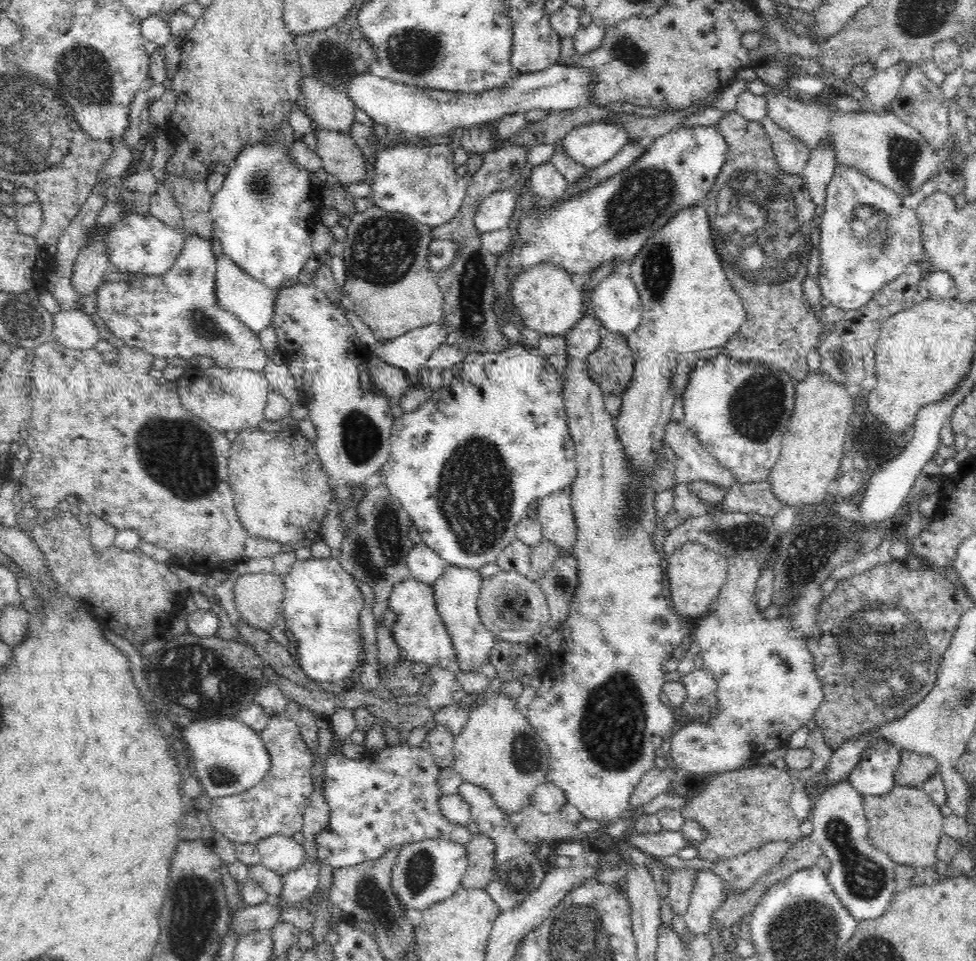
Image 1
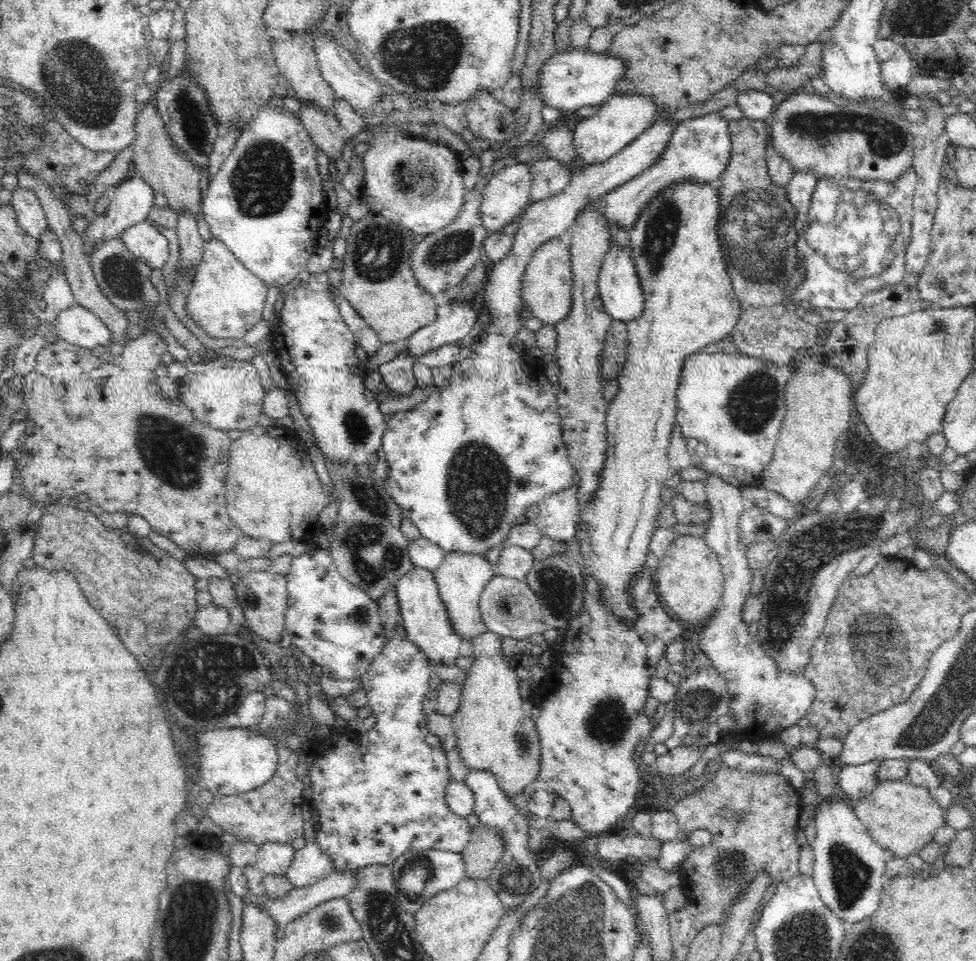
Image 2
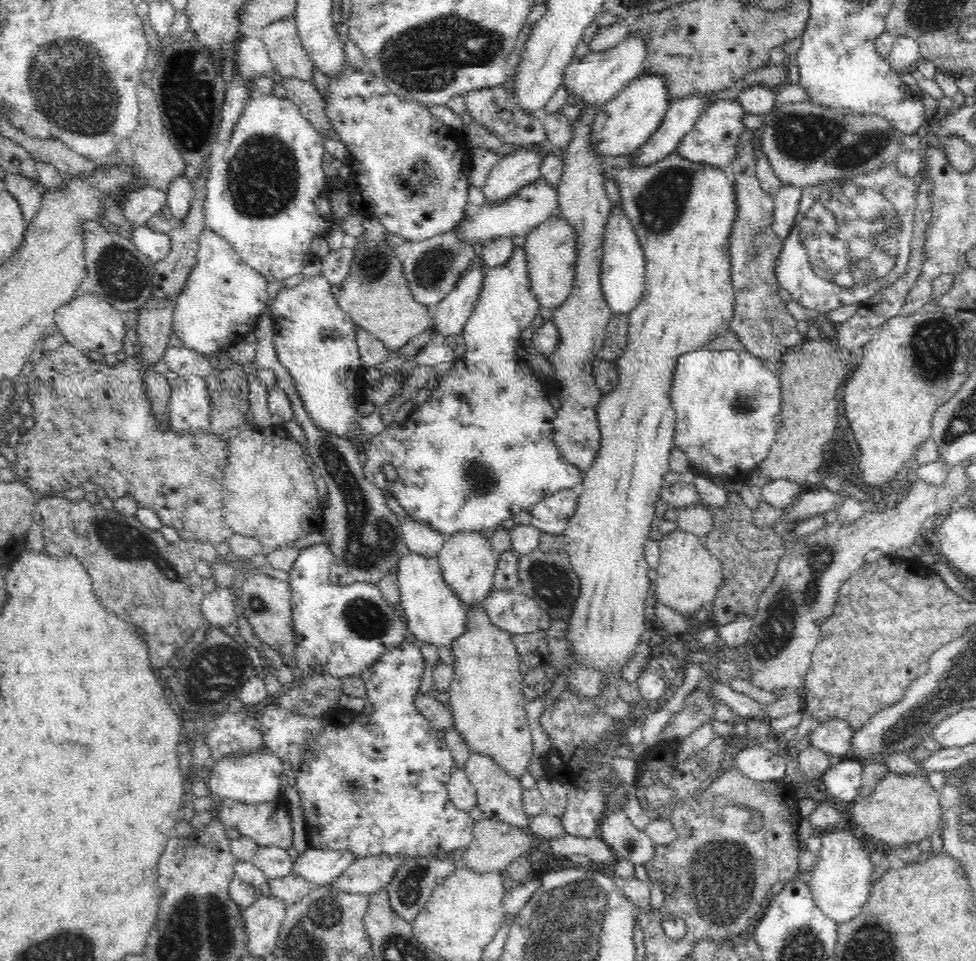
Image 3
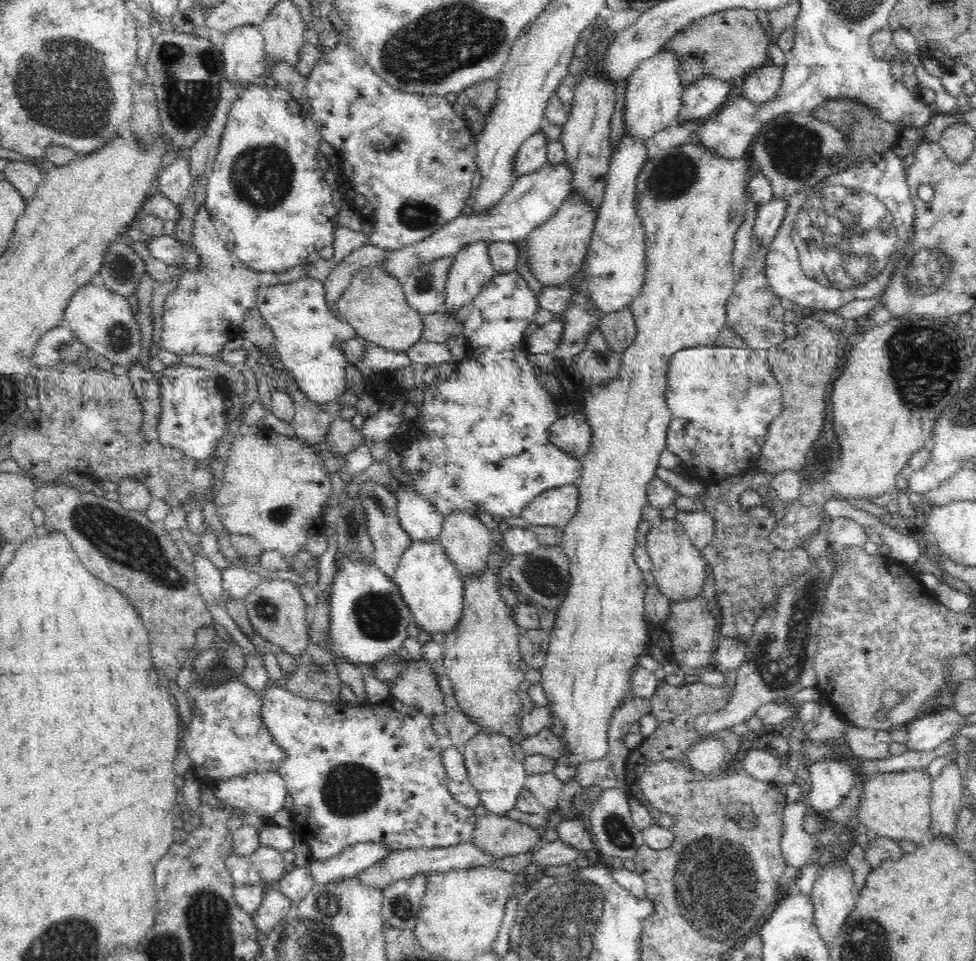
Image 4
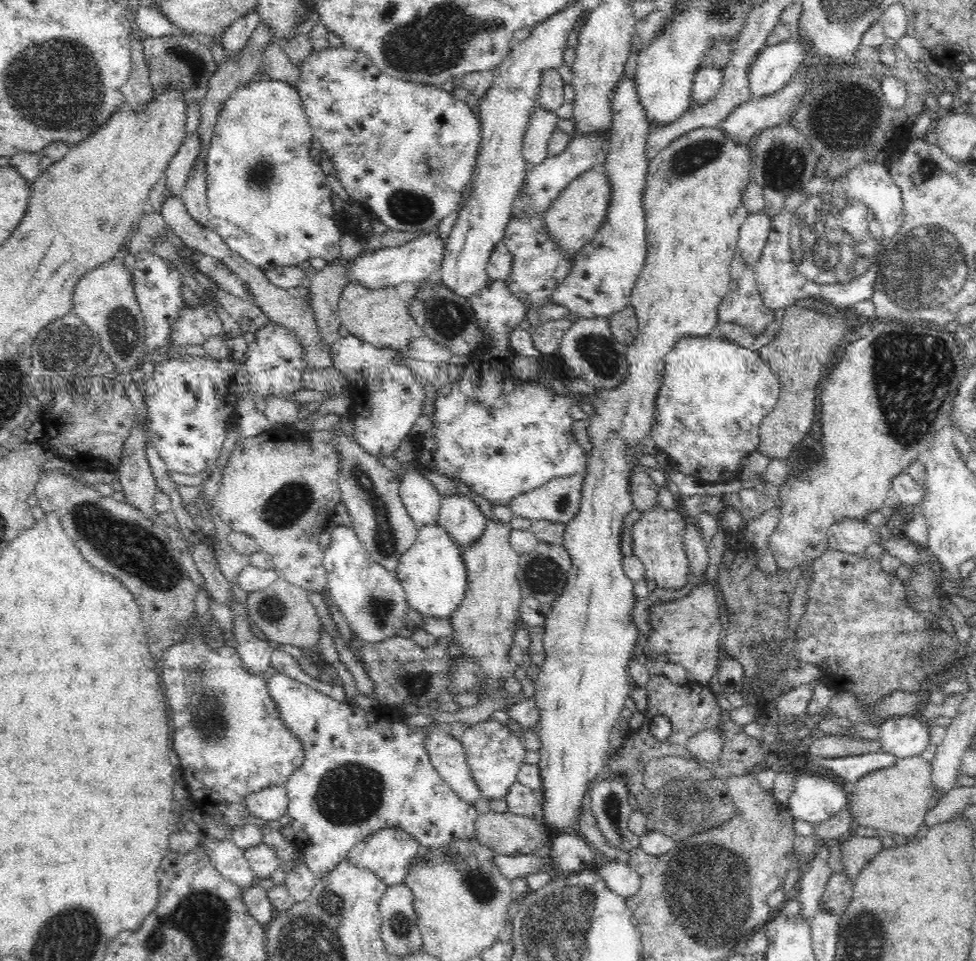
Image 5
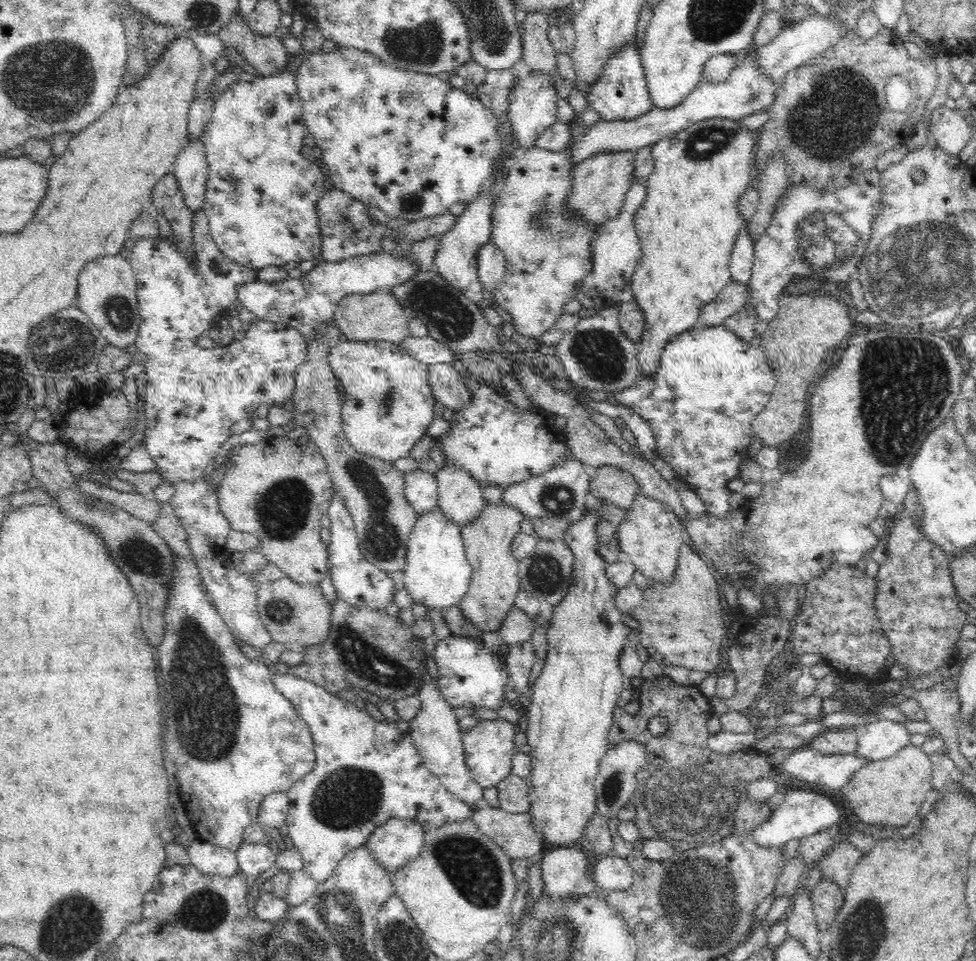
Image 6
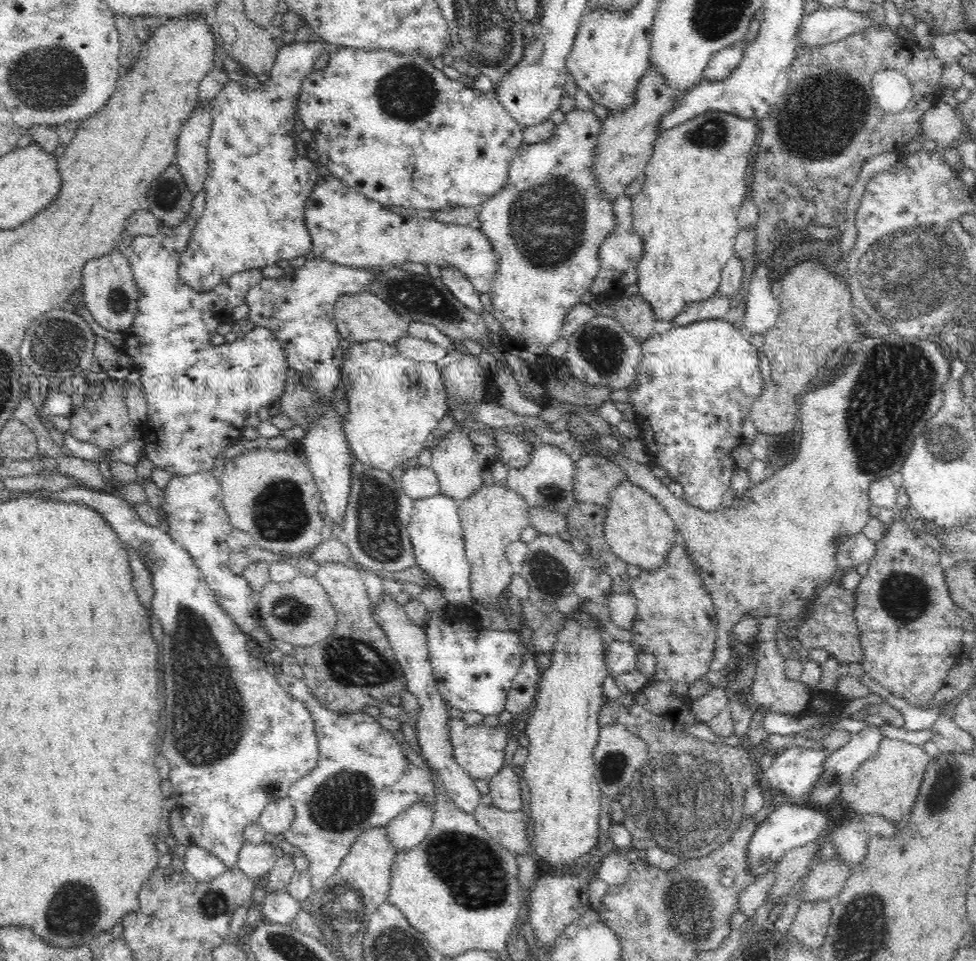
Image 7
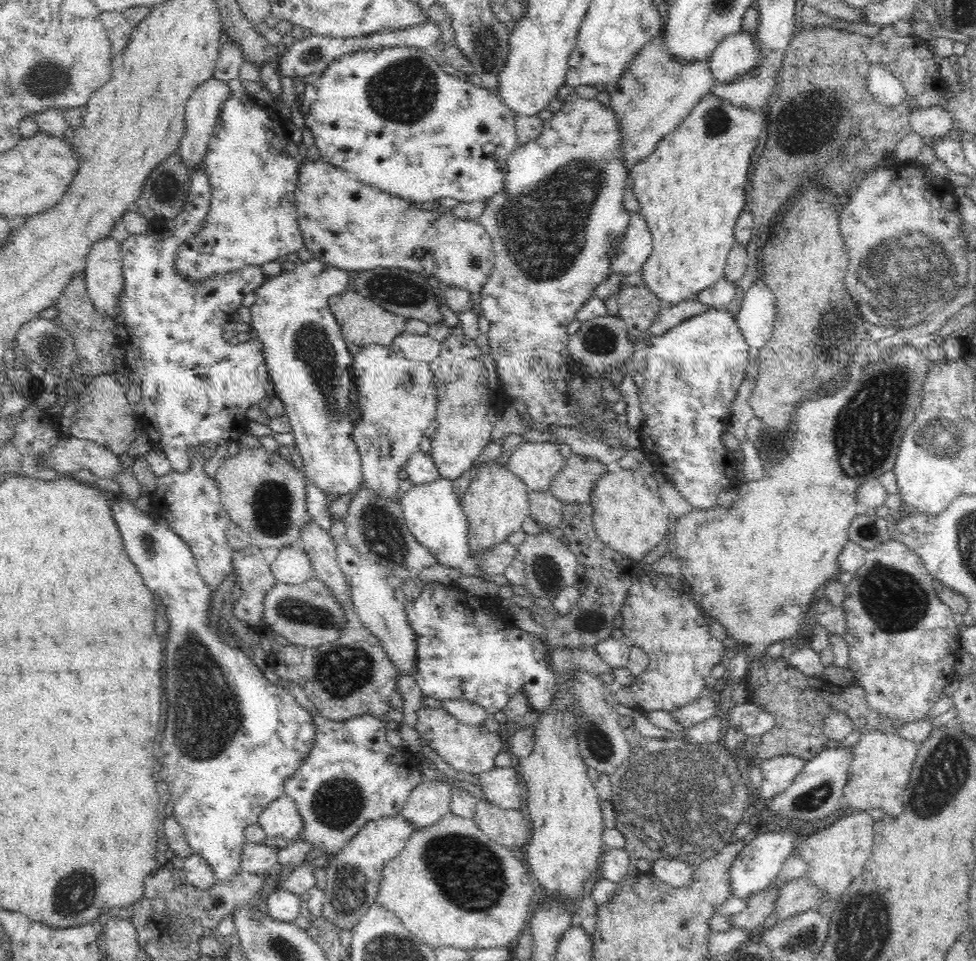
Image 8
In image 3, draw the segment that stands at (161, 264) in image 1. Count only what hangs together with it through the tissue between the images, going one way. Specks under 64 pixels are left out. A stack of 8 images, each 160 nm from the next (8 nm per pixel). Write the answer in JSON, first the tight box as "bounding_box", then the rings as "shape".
{"bounding_box":[132,225,171,263],"shape":[[[147,225],[135,227],[132,235],[132,243],[137,246],[137,250],[153,263],[168,257],[171,250],[169,235],[156,232]]]}

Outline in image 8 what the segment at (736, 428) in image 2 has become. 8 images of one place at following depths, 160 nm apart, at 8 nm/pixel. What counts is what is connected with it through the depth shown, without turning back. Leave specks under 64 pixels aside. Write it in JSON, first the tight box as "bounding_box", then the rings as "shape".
{"bounding_box":[626,307,753,510],"shape":[[[710,307],[706,312],[698,313],[696,316],[682,321],[678,326],[671,328],[664,334],[660,334],[660,336],[652,335],[642,341],[634,340],[634,345],[634,352],[629,358],[629,363],[626,367],[628,374],[632,376],[638,387],[638,396],[642,403],[642,411],[644,411],[644,416],[646,417],[644,426],[638,430],[640,441],[642,441],[641,450],[647,460],[656,468],[656,471],[660,472],[667,479],[667,482],[670,482],[694,509],[710,510],[717,504],[719,494],[725,489],[737,488],[740,485],[740,481],[736,479],[736,471],[739,465],[731,457],[729,450],[724,447],[722,433],[726,431],[727,419],[731,413],[732,403],[737,397],[740,385],[744,379],[749,378],[748,370],[753,365],[753,361],[750,358],[748,359],[749,346],[743,332],[736,324],[735,316],[732,316],[726,308]]]}

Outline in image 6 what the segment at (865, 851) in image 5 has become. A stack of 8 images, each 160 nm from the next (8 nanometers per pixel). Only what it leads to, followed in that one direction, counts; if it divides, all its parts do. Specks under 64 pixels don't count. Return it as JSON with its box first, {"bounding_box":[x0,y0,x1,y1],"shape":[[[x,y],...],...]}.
{"bounding_box":[819,840,864,888],"shape":[[[845,840],[836,842],[836,850],[828,850],[822,858],[819,858],[821,880],[831,880],[840,887],[846,888],[851,872],[864,856],[862,852]]]}

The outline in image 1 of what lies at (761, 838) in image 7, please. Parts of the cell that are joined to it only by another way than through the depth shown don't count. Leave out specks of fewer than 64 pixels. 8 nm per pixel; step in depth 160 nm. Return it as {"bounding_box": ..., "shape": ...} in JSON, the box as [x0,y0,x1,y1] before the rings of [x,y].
{"bounding_box":[846,739,900,796],"shape":[[[882,739],[870,744],[846,780],[863,796],[890,792],[896,784],[895,772],[900,762],[900,751]]]}

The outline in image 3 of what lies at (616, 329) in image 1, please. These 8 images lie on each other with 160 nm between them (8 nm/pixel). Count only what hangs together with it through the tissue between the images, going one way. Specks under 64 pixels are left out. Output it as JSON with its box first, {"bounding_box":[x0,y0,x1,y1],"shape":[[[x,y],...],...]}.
{"bounding_box":[601,202,645,313],"shape":[[[622,202],[617,209],[611,209],[603,236],[604,256],[601,262],[601,289],[613,313],[629,313],[640,304],[645,283],[645,260],[642,246],[630,219],[622,208]]]}

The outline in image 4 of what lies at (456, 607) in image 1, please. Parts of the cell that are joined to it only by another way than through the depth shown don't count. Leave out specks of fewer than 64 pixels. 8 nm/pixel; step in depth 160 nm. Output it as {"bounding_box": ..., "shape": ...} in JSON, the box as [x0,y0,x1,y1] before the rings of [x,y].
{"bounding_box":[439,512,496,580],"shape":[[[450,512],[439,537],[462,580],[488,570],[487,560],[496,540],[478,517],[466,512]]]}

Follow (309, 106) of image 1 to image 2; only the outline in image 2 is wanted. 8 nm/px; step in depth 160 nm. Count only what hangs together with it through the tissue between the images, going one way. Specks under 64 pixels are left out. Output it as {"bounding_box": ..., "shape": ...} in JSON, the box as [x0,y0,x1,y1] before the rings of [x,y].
{"bounding_box":[272,32,338,114],"shape":[[[305,32],[295,33],[290,40],[272,40],[272,55],[279,71],[291,86],[291,94],[301,101],[316,104],[316,108],[324,110],[327,114],[333,114],[338,97],[333,88],[323,80],[315,54]]]}

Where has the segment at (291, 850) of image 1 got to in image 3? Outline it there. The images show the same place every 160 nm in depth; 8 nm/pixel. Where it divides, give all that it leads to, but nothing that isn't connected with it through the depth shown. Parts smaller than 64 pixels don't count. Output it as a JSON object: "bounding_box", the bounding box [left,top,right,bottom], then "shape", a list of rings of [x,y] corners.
{"bounding_box":[250,846,293,880],"shape":[[[279,846],[258,847],[255,856],[250,860],[262,870],[268,880],[284,878],[292,872],[293,861],[285,848]]]}

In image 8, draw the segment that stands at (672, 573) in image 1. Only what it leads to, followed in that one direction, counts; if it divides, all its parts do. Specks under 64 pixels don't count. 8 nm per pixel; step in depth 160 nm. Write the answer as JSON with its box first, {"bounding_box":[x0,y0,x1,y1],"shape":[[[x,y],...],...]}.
{"bounding_box":[589,470,669,562],"shape":[[[637,470],[606,471],[596,480],[589,504],[592,508],[592,526],[610,548],[618,551],[633,562],[641,562],[662,538],[669,536],[668,510],[657,494],[650,492],[645,484],[645,472]]]}

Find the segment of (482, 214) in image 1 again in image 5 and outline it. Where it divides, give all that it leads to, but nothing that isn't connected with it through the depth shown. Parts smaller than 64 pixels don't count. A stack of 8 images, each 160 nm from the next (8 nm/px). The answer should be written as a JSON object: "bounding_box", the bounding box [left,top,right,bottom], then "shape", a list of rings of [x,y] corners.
{"bounding_box":[523,106,559,167],"shape":[[[536,106],[530,116],[523,140],[523,155],[529,167],[542,164],[550,154],[547,152],[552,133],[557,129],[559,117],[555,112]]]}

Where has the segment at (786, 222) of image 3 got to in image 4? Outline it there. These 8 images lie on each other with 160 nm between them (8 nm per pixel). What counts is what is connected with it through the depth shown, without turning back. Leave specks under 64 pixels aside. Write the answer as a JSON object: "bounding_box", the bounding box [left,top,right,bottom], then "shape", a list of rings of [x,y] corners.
{"bounding_box":[754,198,787,247],"shape":[[[773,198],[770,202],[758,207],[754,221],[754,238],[760,246],[768,247],[774,240],[782,219],[786,214],[787,200]]]}

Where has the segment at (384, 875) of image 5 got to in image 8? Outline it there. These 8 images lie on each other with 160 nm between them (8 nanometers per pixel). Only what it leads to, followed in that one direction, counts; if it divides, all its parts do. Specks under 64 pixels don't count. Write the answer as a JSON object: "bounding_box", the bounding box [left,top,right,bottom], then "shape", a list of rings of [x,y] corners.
{"bounding_box":[401,778,452,830],"shape":[[[424,778],[410,793],[403,806],[401,815],[414,823],[414,830],[436,824],[446,812],[450,811],[452,783]]]}

